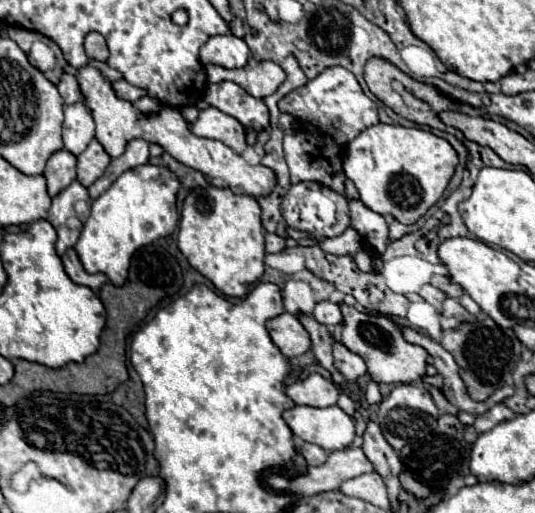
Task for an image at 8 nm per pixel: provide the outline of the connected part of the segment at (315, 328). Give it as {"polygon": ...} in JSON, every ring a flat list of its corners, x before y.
{"polygon":[[303,316,303,318,301,318,301,324,305,326,305,330,307,330,309,336,311,336,311,344,313,344,311,350,315,352,319,364,331,372,333,382,337,384,337,388,343,388,345,378,341,378,341,374,337,374,337,370,335,370,335,366,333,366,333,356,331,356,333,338,331,338,329,330,327,330,323,324,319,324,313,316]]}

